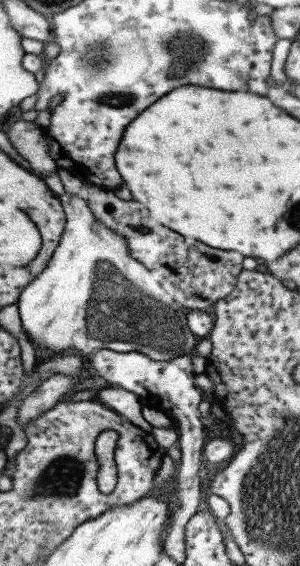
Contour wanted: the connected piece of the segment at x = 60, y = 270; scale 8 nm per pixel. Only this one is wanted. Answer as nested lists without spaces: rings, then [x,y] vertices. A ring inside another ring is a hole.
[[[65,193],[59,197],[59,200],[61,201],[63,210],[65,211],[66,218],[65,228],[62,232],[61,238],[59,239],[59,244],[55,247],[51,258],[47,261],[43,270],[38,272],[38,275],[35,275],[35,278],[31,282],[28,282],[26,287],[22,288],[21,294],[19,295],[16,303],[19,309],[22,329],[29,338],[29,341],[33,344],[33,348],[36,349],[36,353],[38,353],[40,357],[48,359],[50,355],[54,356],[59,353],[78,353],[79,355],[82,355],[94,353],[95,350],[106,348],[120,353],[138,351],[156,360],[176,359],[177,357],[182,357],[183,355],[189,355],[192,360],[194,373],[196,375],[205,373],[205,366],[207,365],[208,359],[203,356],[199,356],[198,354],[194,354],[196,339],[193,337],[193,333],[187,326],[188,309],[178,305],[173,297],[165,291],[164,287],[152,279],[152,273],[150,273],[144,265],[140,265],[138,260],[134,259],[129,254],[127,241],[123,235],[118,235],[115,231],[108,229],[94,217],[94,214],[91,213],[87,201],[82,194]]]

